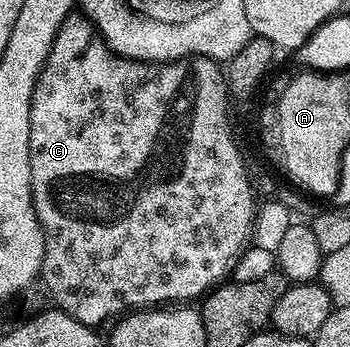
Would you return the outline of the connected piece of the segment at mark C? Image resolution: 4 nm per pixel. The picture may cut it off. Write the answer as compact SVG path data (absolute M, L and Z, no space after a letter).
M71 16L62 25L32 92L30 187L34 197L34 211L44 232L41 285L46 285L46 290L54 301L51 303L57 309L72 316L80 324L98 328L101 327L101 322L109 323L127 308L154 308L159 304L178 304L181 303L178 302L181 298L197 299L219 285L233 271L239 254L251 237L256 201L254 202L252 186L242 178L234 147L229 146L224 136L222 102L226 84L219 63L209 58L189 57L157 66L117 57L102 44L88 47L82 54L81 21L83 22L81 17Z

